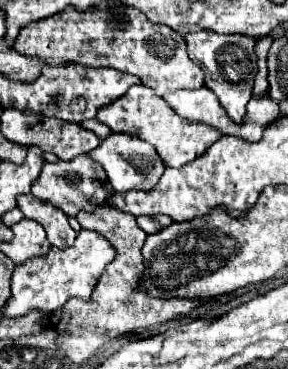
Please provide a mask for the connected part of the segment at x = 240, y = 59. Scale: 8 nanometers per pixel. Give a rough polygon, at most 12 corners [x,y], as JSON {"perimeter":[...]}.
{"perimeter":[[186,34],[188,56],[240,122],[258,70],[256,40]]}

